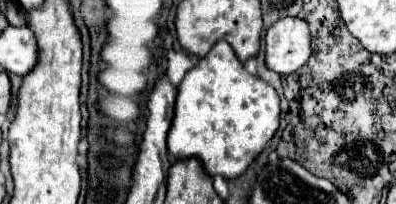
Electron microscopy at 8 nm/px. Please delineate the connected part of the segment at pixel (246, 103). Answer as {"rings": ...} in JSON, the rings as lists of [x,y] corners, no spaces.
{"rings":[[[219,41],[213,51],[209,51],[207,57],[199,61],[197,67],[187,71],[185,79],[179,83],[177,91],[177,103],[175,103],[175,119],[173,127],[167,135],[167,149],[173,159],[199,159],[203,171],[209,177],[225,177],[225,179],[237,179],[241,177],[247,167],[257,159],[261,151],[265,151],[279,129],[279,115],[281,115],[281,103],[271,85],[261,81],[259,77],[245,71],[243,63],[237,59],[229,43]]]}

